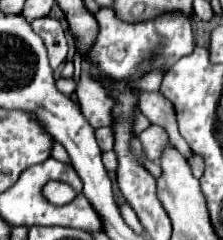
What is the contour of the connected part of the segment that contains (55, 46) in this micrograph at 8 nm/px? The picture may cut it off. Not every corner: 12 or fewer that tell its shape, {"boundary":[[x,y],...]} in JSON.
{"boundary":[[53,17],[31,21],[57,69],[69,53],[67,35]]}

